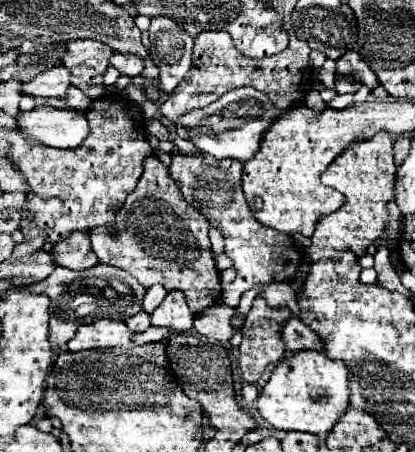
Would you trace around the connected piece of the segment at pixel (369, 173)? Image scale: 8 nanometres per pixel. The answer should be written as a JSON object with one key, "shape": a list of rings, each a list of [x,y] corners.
{"shape":[[[378,132],[372,138],[354,142],[348,150],[344,150],[324,172],[322,182],[346,196],[346,202],[316,224],[316,232],[312,234],[312,246],[306,250],[310,260],[320,258],[338,258],[340,252],[350,250],[358,258],[364,256],[366,248],[382,236],[382,230],[388,220],[386,202],[394,200],[394,174],[396,164],[392,158],[392,138],[388,132]]]}

